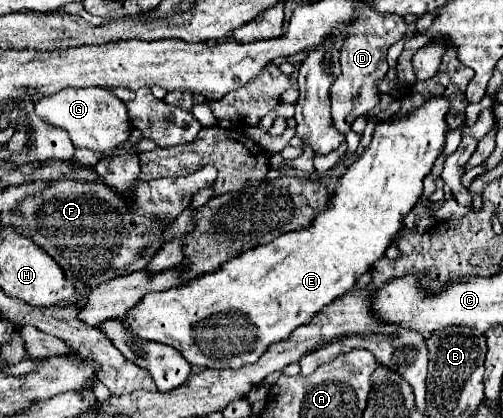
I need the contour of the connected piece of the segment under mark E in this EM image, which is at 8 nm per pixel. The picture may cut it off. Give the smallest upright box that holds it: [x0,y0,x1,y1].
[125,96,449,370]

